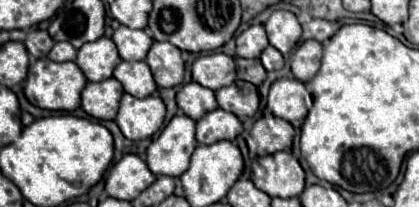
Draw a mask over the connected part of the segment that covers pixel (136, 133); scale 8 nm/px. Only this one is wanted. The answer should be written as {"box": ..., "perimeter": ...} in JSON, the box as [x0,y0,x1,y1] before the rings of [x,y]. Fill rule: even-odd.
{"box":[116,94,166,140],"perimeter":[[[130,94],[122,96],[116,124],[128,140],[142,140],[154,136],[166,116],[166,106],[158,94],[148,98],[134,98]]]}

